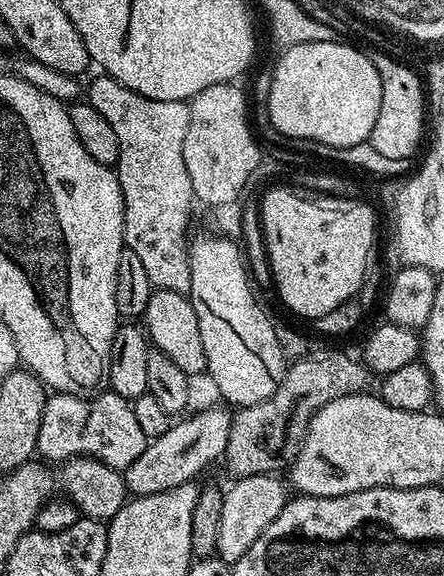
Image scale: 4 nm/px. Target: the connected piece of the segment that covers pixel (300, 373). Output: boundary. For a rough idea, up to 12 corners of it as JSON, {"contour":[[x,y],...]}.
{"contour":[[349,355],[290,362],[267,401],[232,412],[234,480],[288,468],[309,422],[370,390]]}

